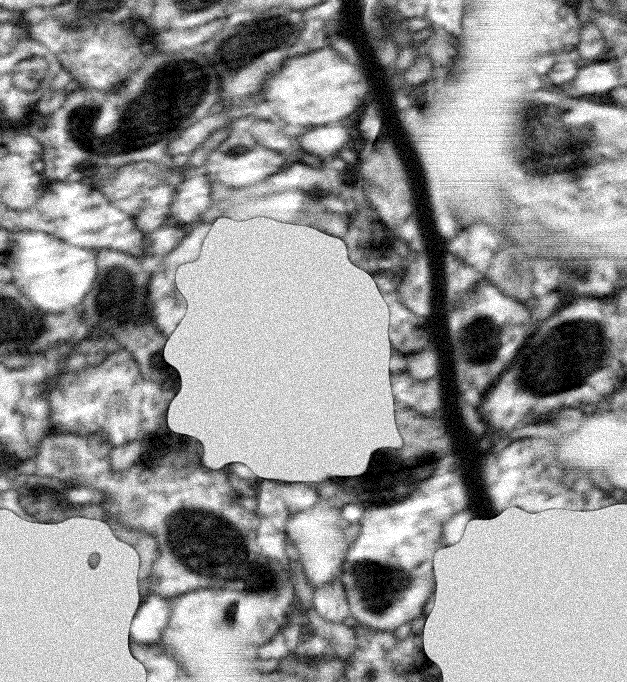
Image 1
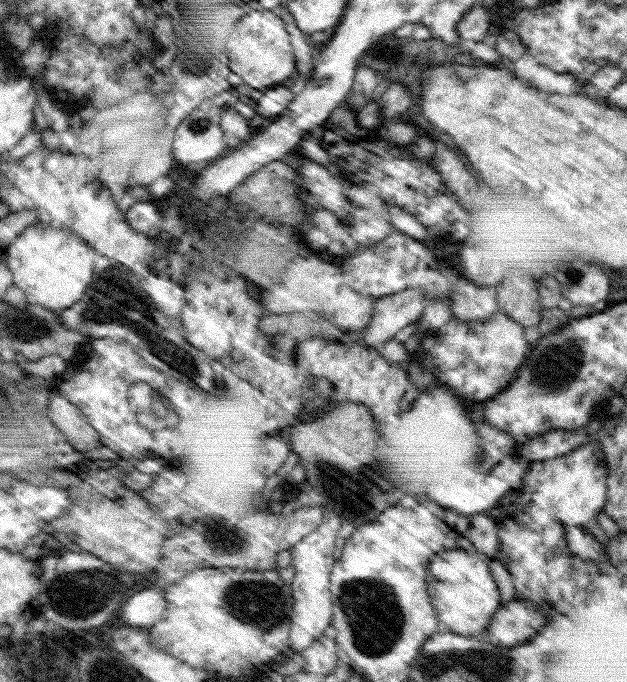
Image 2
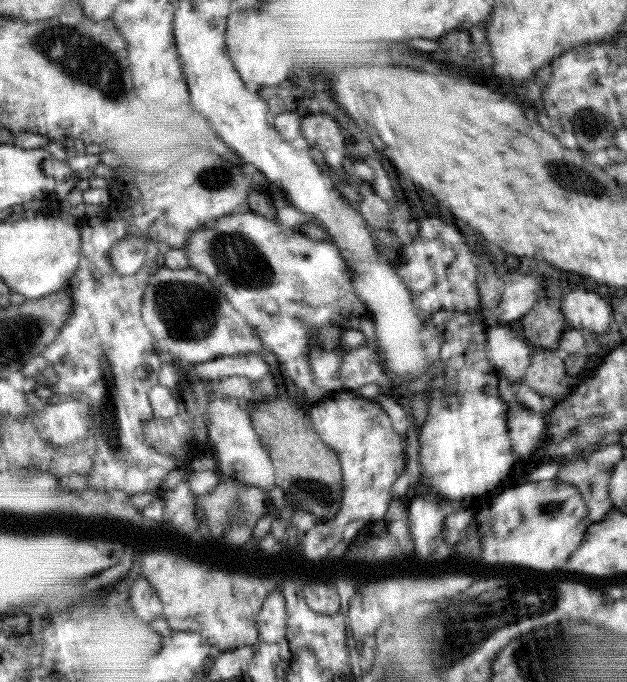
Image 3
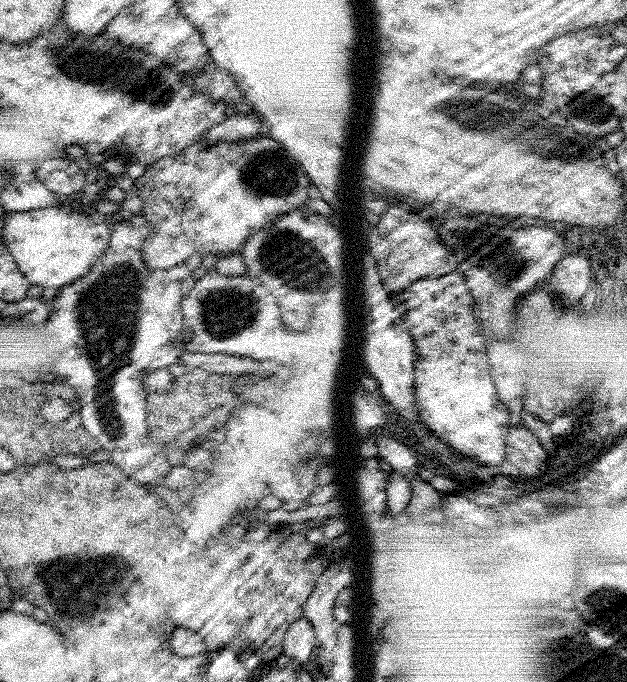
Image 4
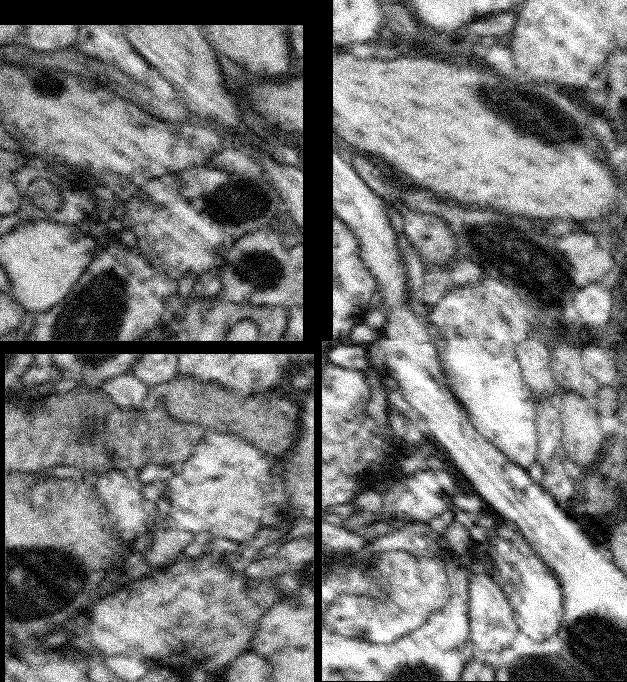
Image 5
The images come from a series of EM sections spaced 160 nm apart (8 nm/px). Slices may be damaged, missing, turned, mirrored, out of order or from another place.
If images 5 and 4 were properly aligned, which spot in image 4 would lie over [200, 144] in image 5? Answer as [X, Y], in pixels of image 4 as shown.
[234, 109]

